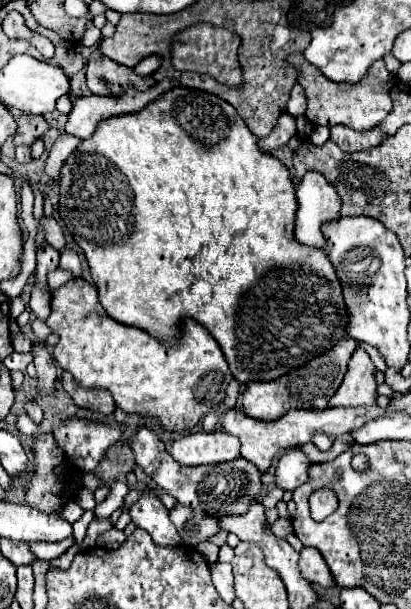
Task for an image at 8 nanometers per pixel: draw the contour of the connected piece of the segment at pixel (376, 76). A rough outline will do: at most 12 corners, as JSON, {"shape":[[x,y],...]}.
{"shape":[[303,54],[305,118],[317,126],[375,128],[391,112],[383,59],[359,84],[325,78]]}

